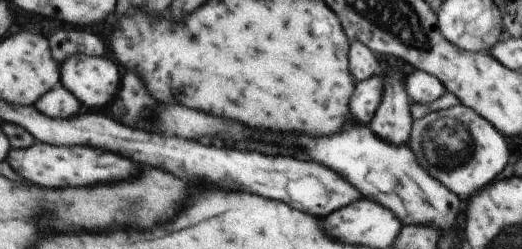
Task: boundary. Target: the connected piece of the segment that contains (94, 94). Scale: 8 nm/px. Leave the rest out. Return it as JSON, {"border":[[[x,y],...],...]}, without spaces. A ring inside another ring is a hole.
{"border":[[[71,55],[62,63],[62,70],[65,81],[61,83],[66,88],[69,85],[87,107],[103,109],[117,95],[119,69],[107,56]]]}

